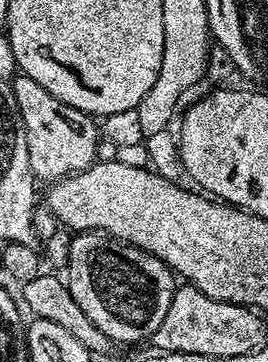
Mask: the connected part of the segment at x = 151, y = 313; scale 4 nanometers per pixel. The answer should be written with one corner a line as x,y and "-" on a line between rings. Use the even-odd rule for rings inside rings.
77,232
69,246
67,285
75,303
114,343
149,340
171,304
175,275
153,254
100,232

